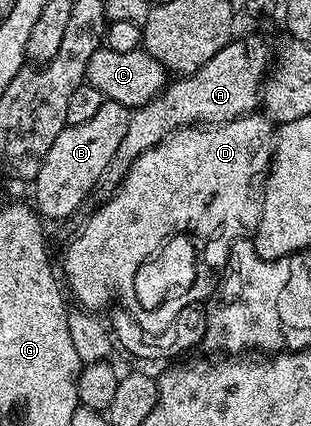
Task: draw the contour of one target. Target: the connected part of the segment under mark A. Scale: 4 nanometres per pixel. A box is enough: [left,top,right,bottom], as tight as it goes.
[102,38,270,191]

